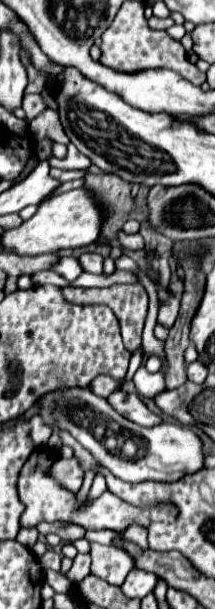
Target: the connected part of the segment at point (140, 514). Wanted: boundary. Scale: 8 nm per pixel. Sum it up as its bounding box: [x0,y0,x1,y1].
[17,445,178,535]

